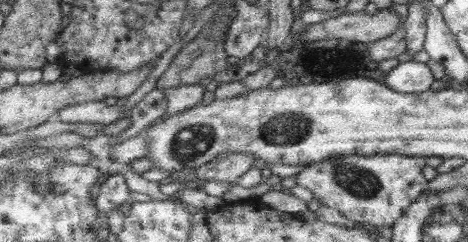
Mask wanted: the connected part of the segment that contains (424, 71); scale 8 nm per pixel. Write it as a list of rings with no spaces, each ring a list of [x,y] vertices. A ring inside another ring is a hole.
[[[413,60],[398,63],[380,79],[396,93],[421,93],[429,89],[434,80],[426,64]]]

